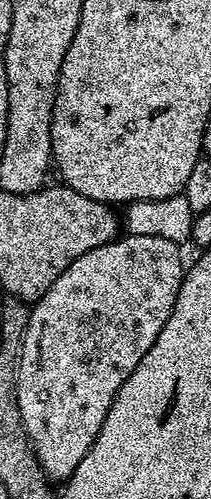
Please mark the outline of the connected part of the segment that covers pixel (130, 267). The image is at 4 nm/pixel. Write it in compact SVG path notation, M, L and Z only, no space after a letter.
M122 235L95 250L87 250L30 307L21 357L17 359L17 405L37 461L53 482L70 480L83 454L91 450L119 386L131 378L131 370L143 362L143 354L155 346L159 330L167 326L186 269L181 268L182 249L167 238Z

